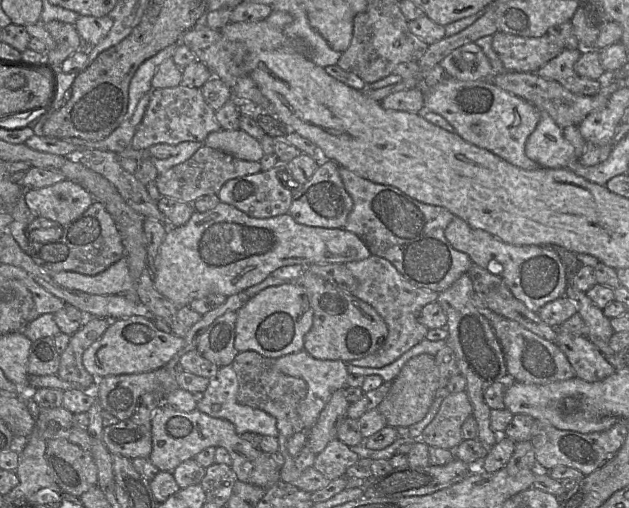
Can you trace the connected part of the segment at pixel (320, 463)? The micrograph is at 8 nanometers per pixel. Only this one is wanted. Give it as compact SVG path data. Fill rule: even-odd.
M335 438L316 455L313 468L331 481L344 477L347 469L359 459L360 457L350 447Z

